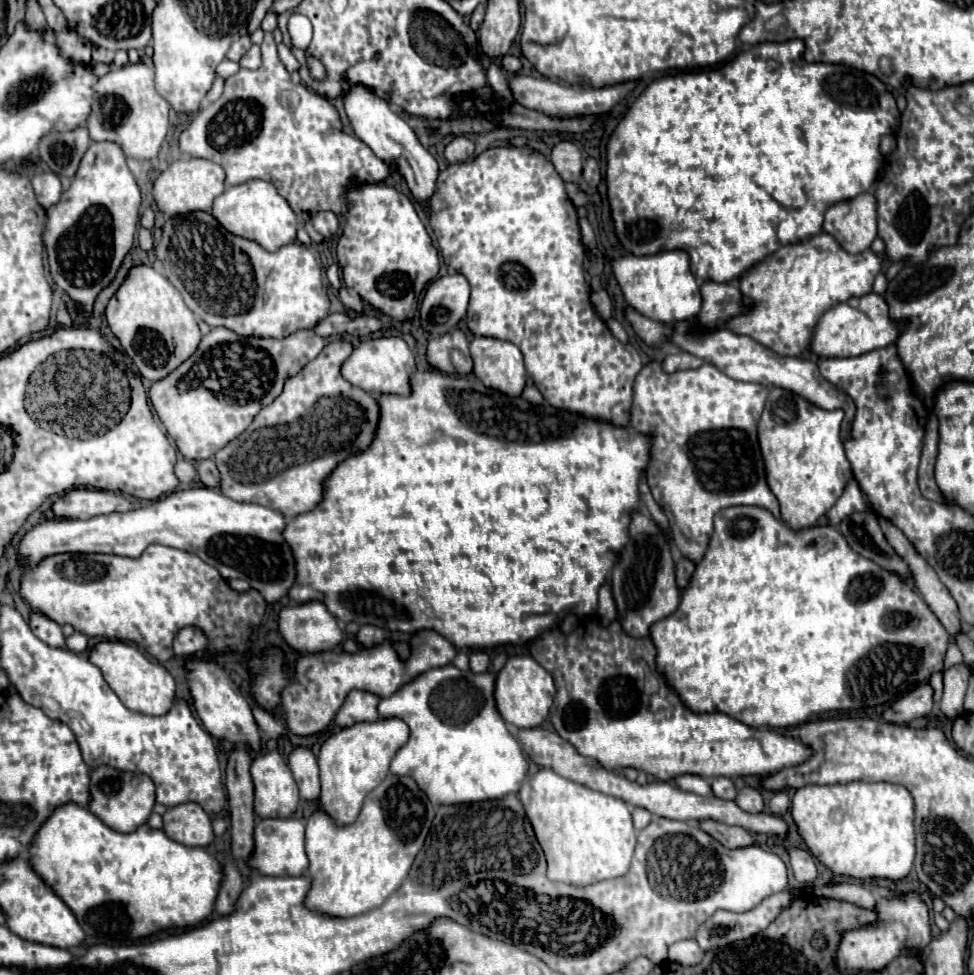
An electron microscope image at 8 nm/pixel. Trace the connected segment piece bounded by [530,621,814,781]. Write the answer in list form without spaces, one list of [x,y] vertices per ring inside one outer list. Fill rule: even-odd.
[[[594,621],[592,627],[590,627],[590,625],[582,625],[582,627],[580,627],[578,631],[574,631],[572,635],[562,635],[560,629],[552,629],[552,631],[544,633],[542,637],[534,639],[534,643],[530,645],[530,653],[532,653],[532,657],[554,677],[554,683],[556,683],[556,689],[558,689],[558,691],[556,691],[554,705],[552,705],[552,709],[550,709],[550,711],[552,711],[550,721],[552,721],[554,729],[558,731],[558,735],[560,735],[562,739],[570,741],[570,743],[580,751],[580,755],[584,755],[584,757],[594,757],[594,759],[598,759],[598,761],[600,761],[604,767],[608,767],[608,769],[634,767],[634,769],[638,769],[638,771],[650,773],[652,777],[656,777],[656,779],[660,779],[660,781],[668,781],[668,779],[674,779],[674,777],[684,775],[684,773],[702,775],[702,777],[720,777],[720,775],[722,775],[722,777],[754,777],[754,775],[764,777],[764,775],[772,775],[772,773],[776,773],[776,771],[780,771],[780,769],[786,769],[786,767],[796,767],[796,765],[808,761],[808,759],[814,755],[814,751],[812,751],[812,747],[808,747],[808,743],[804,743],[804,741],[800,741],[800,739],[796,739],[796,737],[788,737],[788,735],[776,731],[776,729],[754,729],[754,727],[748,727],[746,723],[740,723],[740,721],[732,719],[730,715],[724,715],[724,713],[718,713],[718,711],[716,711],[716,713],[694,713],[694,711],[690,711],[690,709],[682,703],[682,699],[678,697],[678,693],[668,685],[666,677],[664,677],[660,671],[656,671],[656,647],[652,645],[652,641],[650,641],[650,639],[632,639],[630,635],[626,635],[626,633],[622,631],[620,621],[614,621],[610,627],[602,627],[602,625],[598,625],[598,621]],[[648,673],[650,673],[650,677],[654,677],[654,679],[658,677],[658,693],[648,693],[648,691],[646,691]]]

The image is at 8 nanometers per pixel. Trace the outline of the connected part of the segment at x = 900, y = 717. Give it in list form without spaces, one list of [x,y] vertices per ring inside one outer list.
[[[926,683],[926,685],[918,685],[914,691],[892,703],[882,713],[882,719],[888,723],[902,725],[902,723],[910,723],[916,717],[924,717],[930,711],[932,711],[932,687]]]

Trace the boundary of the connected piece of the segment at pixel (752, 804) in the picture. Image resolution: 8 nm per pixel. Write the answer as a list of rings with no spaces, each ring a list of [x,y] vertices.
[[[744,787],[740,789],[736,803],[740,809],[748,811],[748,813],[760,813],[764,809],[764,797],[762,797],[762,789],[758,787]]]

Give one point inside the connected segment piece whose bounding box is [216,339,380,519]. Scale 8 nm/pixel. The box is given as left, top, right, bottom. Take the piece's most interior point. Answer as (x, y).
(281, 461)

